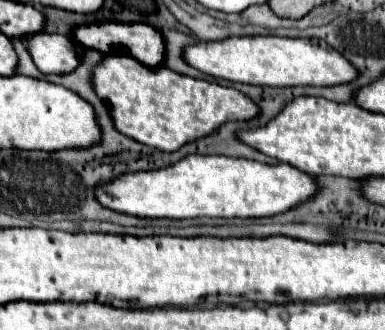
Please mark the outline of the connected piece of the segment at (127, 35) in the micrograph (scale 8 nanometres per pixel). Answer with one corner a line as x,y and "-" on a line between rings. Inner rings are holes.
96,23
78,27
74,39
88,49
102,51
106,55
114,53
114,47
122,45
122,49
146,63
148,67
160,67
164,61
164,39
154,27
140,25
140,23

